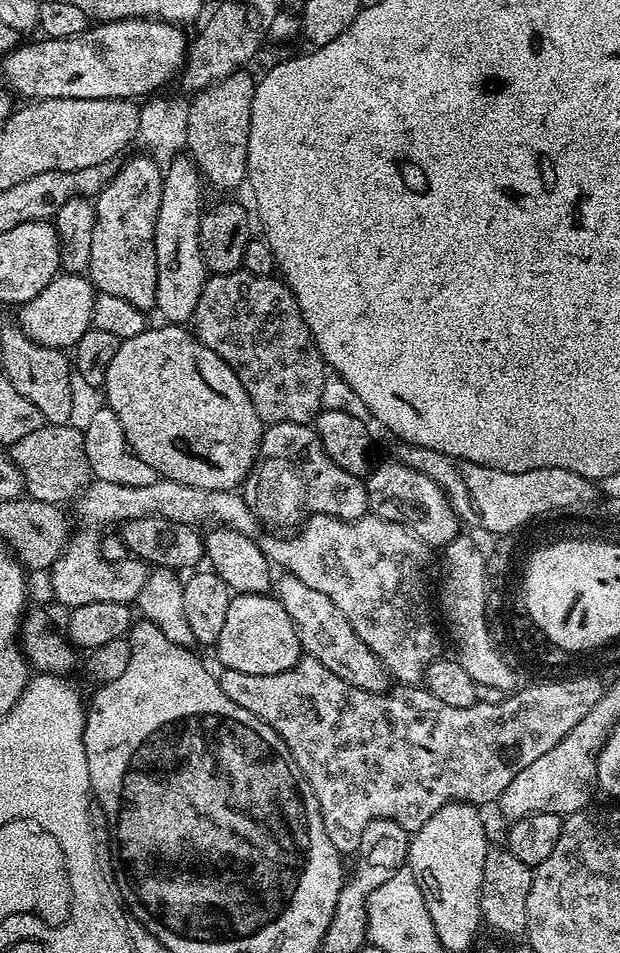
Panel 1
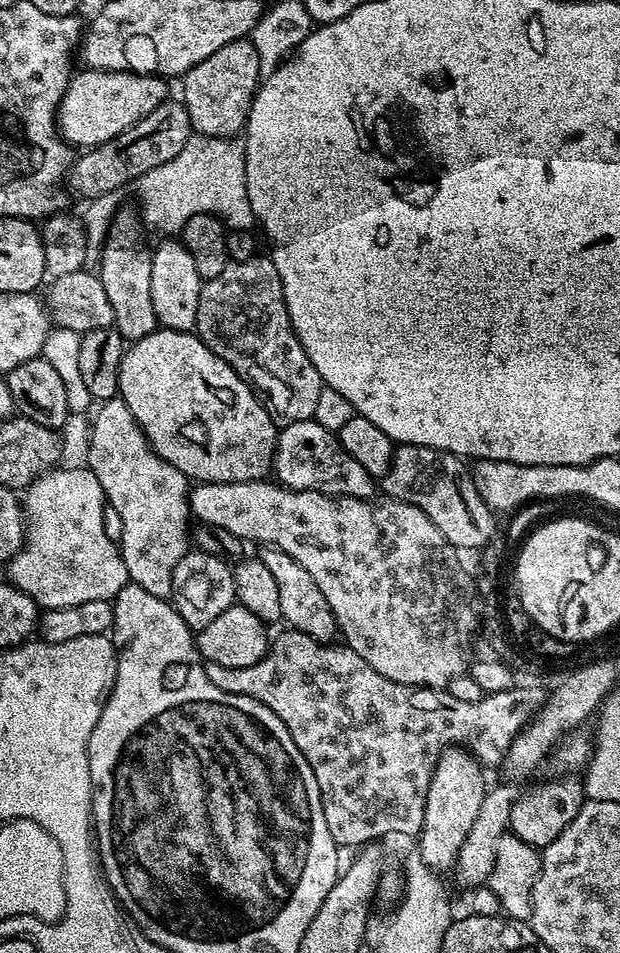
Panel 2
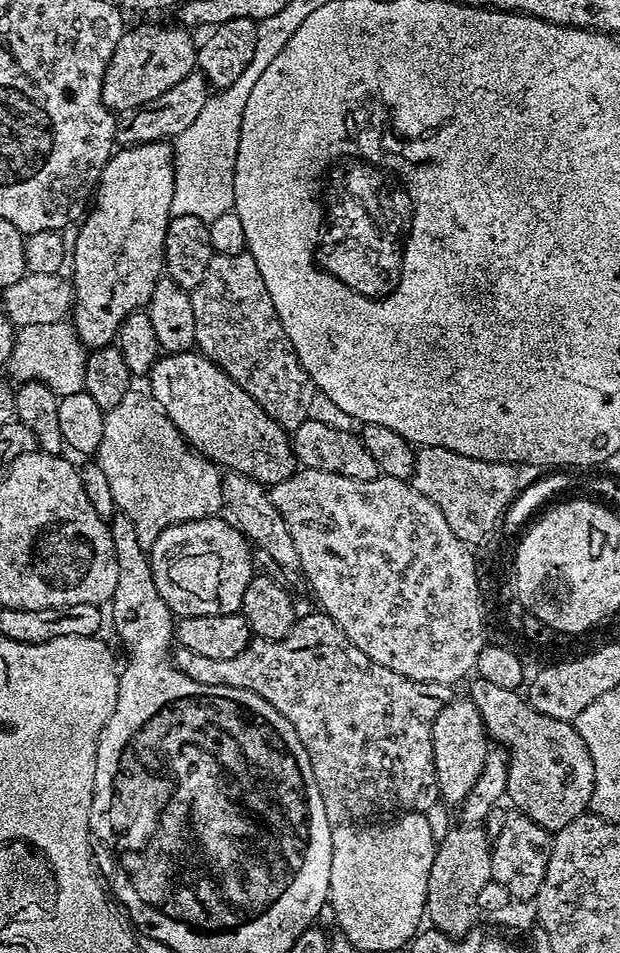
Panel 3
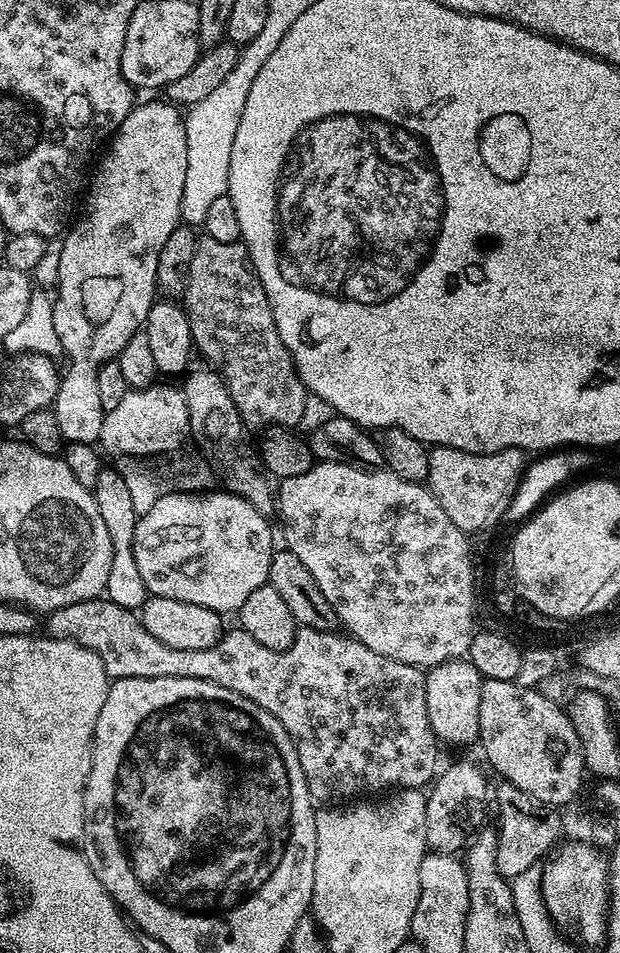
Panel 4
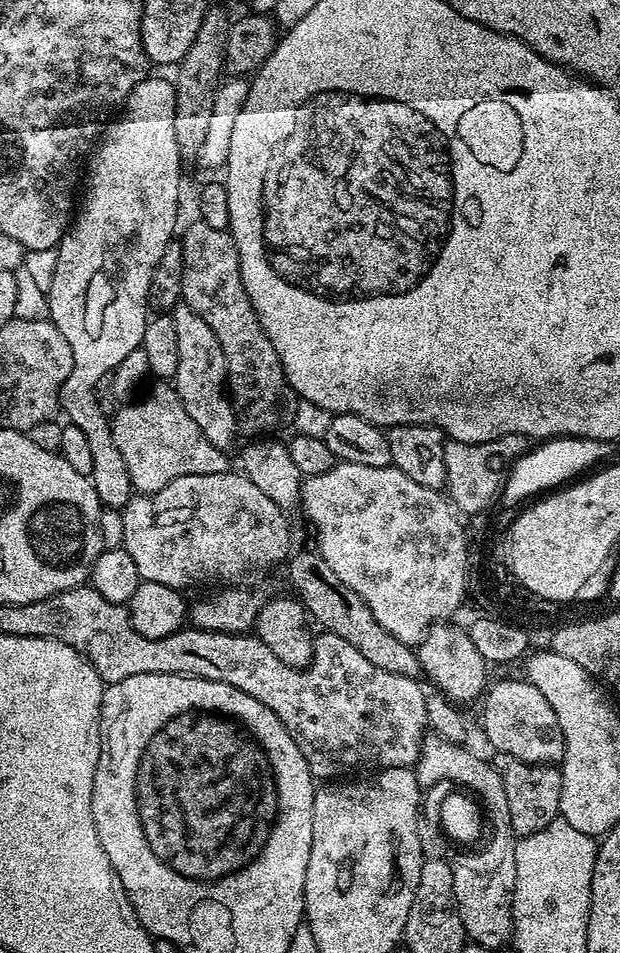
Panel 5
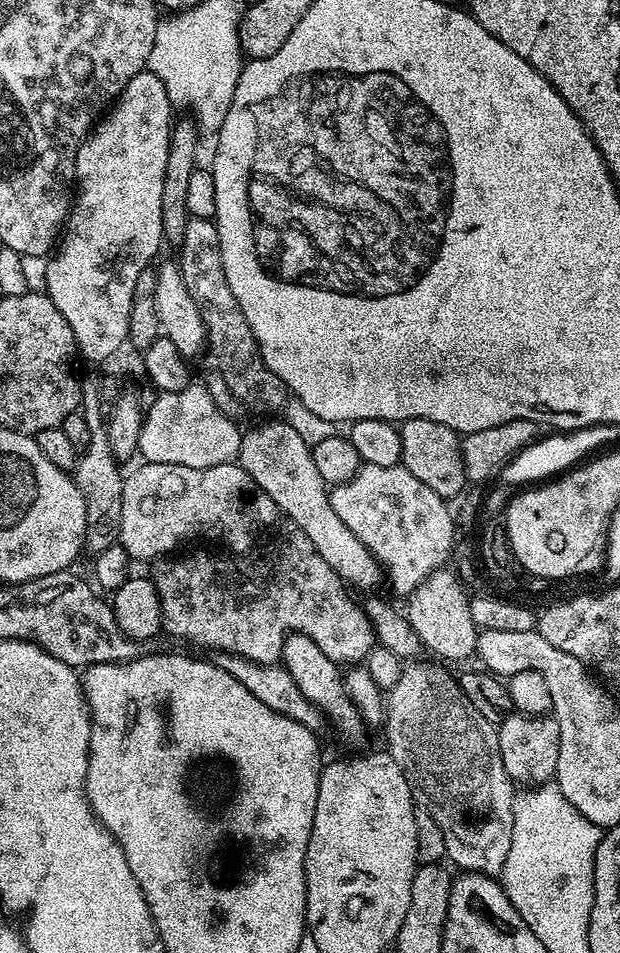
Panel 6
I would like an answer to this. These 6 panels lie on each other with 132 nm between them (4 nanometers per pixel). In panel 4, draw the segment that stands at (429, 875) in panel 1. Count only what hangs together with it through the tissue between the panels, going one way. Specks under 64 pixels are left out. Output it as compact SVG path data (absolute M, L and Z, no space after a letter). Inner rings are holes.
M468 658L447 660L425 675L426 710L432 732L444 744L477 743L480 734L480 685L482 677Z

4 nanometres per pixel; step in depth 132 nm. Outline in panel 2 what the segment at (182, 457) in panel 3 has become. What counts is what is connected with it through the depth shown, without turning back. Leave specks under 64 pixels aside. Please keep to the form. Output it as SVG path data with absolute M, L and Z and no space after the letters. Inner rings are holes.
M119 398L105 400L95 409L96 417L90 422L90 432L116 432L118 430L122 434L126 434L122 444L124 444L124 454L126 462L130 462L132 466L132 480L130 478L114 478L116 472L110 470L110 456L108 454L118 454L118 452L106 452L106 444L104 444L104 452L100 452L102 456L94 456L96 452L86 452L86 467L94 474L94 478L98 478L98 482L104 491L104 498L109 509L116 511L116 516L120 519L120 536L118 535L118 547L120 549L120 557L122 562L126 562L126 570L128 571L128 579L131 583L142 586L142 590L149 591L154 594L154 598L168 600L172 595L172 579L174 578L174 566L184 557L185 552L190 548L190 527L188 528L188 520L190 521L190 513L188 511L188 494L190 491L190 481L187 476L182 474L182 470L178 470L174 466L170 466L170 462L162 459L157 452L150 447L148 440L144 437L144 431L138 426L138 422L134 418L134 414L130 414L130 410L126 406L126 402Z

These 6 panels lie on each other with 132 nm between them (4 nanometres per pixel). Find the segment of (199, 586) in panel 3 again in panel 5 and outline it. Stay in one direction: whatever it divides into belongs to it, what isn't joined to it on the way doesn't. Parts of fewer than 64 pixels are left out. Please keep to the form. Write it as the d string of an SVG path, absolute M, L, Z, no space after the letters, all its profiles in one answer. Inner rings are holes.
M229 470L222 474L186 474L182 478L174 478L174 482L170 482L166 486L162 486L162 490L157 492L149 492L147 494L133 495L128 501L126 507L121 511L123 518L123 538L122 545L125 552L130 554L130 558L134 558L134 566L138 566L138 574L141 580L149 580L150 582L162 582L162 586L170 586L177 590L185 590L191 584L212 584L208 586L232 586L237 582L244 582L247 576L252 576L255 572L264 572L267 568L275 566L279 560L287 561L290 556L288 550L288 520L284 517L285 509L281 505L275 504L270 498L262 494L257 486L251 482L250 478L241 474L236 470Z

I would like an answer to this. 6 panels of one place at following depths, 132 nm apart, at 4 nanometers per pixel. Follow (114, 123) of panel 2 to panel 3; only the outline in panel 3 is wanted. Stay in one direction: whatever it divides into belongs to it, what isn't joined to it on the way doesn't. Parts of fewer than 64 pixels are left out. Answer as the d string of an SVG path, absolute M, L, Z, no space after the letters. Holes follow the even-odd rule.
M140 24L137 28L127 29L115 47L103 78L103 101L108 108L115 112L135 111L143 104L154 102L158 94L166 94L170 86L178 86L178 82L182 82L182 78L186 78L186 74L197 67L197 41L192 41L188 33L191 31L187 27L175 27L171 28L168 24Z

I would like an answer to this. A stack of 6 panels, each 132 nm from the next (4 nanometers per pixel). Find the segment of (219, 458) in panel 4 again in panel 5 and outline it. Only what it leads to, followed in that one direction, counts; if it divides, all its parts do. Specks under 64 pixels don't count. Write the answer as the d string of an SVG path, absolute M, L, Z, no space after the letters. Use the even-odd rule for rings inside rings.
M177 304L170 315L174 322L174 334L178 337L178 370L174 377L176 396L184 403L186 414L194 418L198 430L202 430L214 446L231 449L232 439L238 436L238 425L236 412L226 391L224 355L222 346L218 346L218 337L188 304Z

